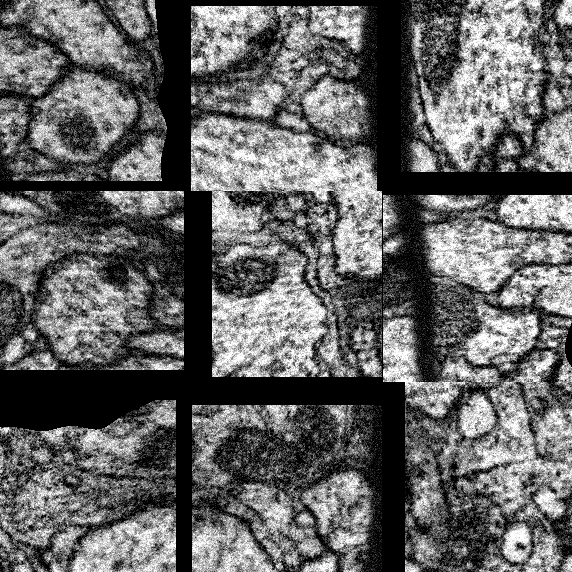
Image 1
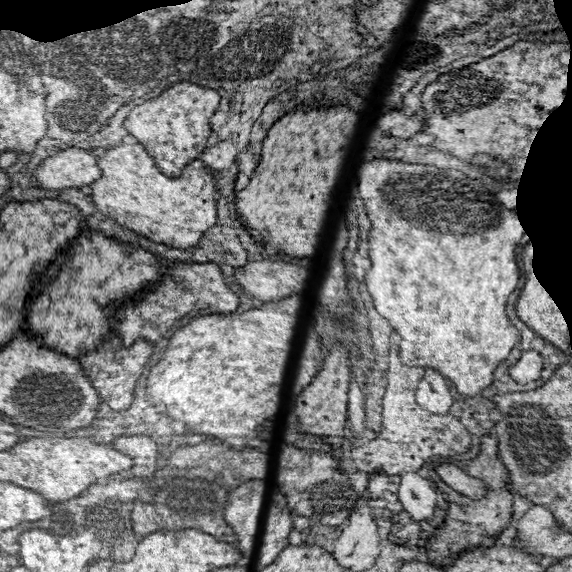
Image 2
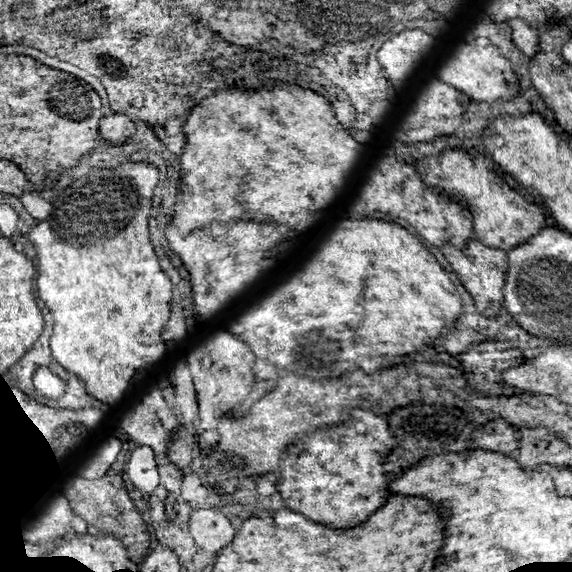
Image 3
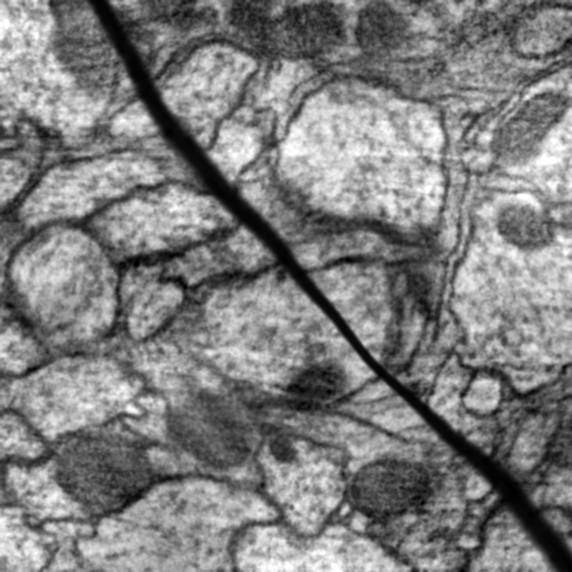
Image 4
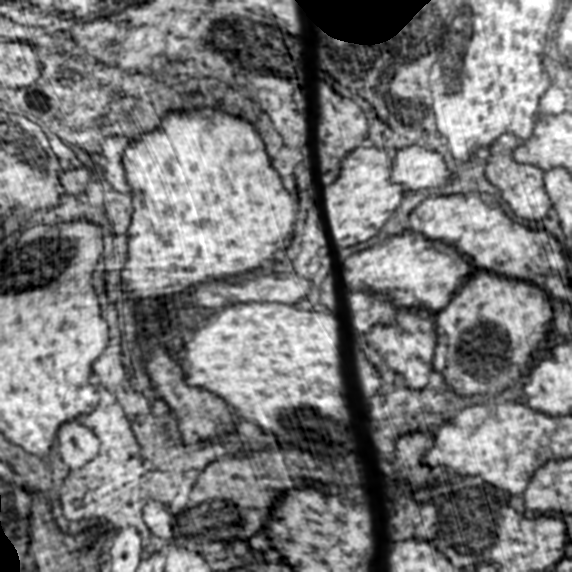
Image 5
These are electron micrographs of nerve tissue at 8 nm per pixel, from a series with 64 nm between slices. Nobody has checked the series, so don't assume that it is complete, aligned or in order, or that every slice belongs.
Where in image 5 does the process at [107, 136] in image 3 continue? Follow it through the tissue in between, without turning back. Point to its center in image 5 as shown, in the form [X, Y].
[74, 183]

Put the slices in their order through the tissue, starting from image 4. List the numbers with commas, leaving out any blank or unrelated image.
4, 1, 5, 2, 3

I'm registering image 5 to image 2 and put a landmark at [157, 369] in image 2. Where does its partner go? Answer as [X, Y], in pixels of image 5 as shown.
[371, 358]

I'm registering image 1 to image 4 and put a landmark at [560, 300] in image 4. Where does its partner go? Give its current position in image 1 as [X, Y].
[228, 343]

